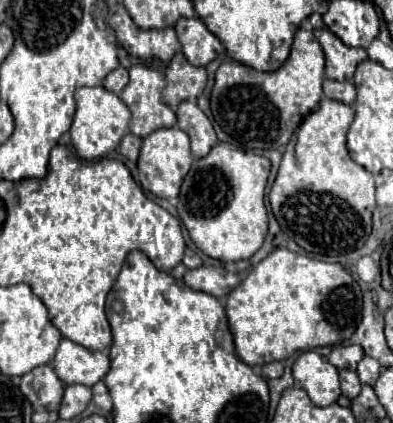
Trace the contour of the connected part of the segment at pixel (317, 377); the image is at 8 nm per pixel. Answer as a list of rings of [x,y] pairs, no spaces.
[[[315,350],[301,353],[293,365],[293,377],[317,407],[335,403],[341,395],[337,369]]]

